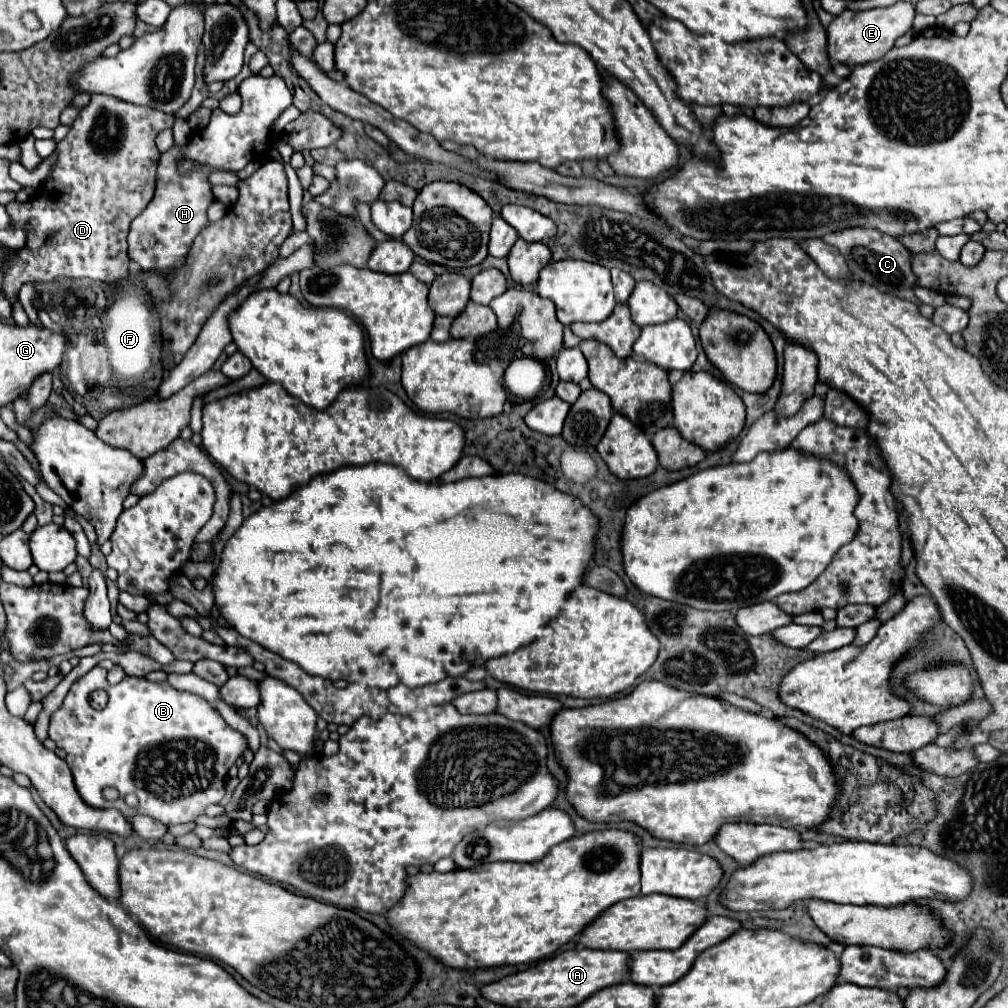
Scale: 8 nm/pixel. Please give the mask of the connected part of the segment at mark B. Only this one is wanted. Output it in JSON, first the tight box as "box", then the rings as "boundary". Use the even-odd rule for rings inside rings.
{"box":[48,667,248,825],"boundary":[[[102,667],[90,669],[84,677],[80,677],[78,681],[72,683],[72,687],[70,687],[66,699],[64,699],[64,705],[62,705],[60,709],[56,709],[56,711],[50,715],[50,733],[48,733],[48,737],[50,737],[58,747],[62,747],[62,749],[66,751],[66,761],[68,761],[68,767],[72,769],[74,785],[76,785],[78,793],[80,793],[80,797],[82,797],[82,801],[84,801],[86,805],[90,805],[90,807],[94,807],[94,809],[110,809],[110,807],[114,807],[114,809],[118,809],[122,815],[126,815],[126,819],[130,819],[130,817],[136,815],[136,813],[148,815],[148,817],[152,817],[152,819],[156,819],[156,821],[160,821],[160,823],[164,823],[164,825],[190,823],[190,821],[194,821],[198,815],[204,813],[206,805],[210,805],[210,803],[220,803],[220,799],[224,797],[224,779],[226,779],[226,773],[228,773],[228,769],[236,763],[236,759],[244,753],[244,749],[246,749],[246,745],[248,745],[248,743],[246,743],[246,737],[244,737],[242,733],[234,731],[232,727],[228,727],[226,721],[224,721],[224,719],[220,717],[220,713],[216,711],[216,707],[212,707],[212,705],[210,705],[208,701],[204,701],[202,697],[198,697],[198,695],[194,695],[194,693],[178,691],[178,689],[174,689],[168,681],[152,683],[152,681],[146,681],[144,677],[124,677],[118,685],[110,685],[110,683],[106,681],[106,669],[102,669]],[[94,689],[104,689],[104,691],[108,693],[108,705],[106,705],[102,711],[92,709],[90,703],[88,703],[88,695],[90,695]],[[104,787],[116,787],[116,789],[120,791],[120,799],[118,799],[118,801],[108,801],[108,799],[104,799],[104,795],[102,795]],[[128,793],[134,793],[134,795],[140,799],[140,805],[138,805],[136,809],[132,809],[132,807],[126,805],[124,797],[126,797]]]}

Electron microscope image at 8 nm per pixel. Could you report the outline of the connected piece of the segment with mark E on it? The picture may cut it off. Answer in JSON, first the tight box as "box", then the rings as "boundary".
{"box":[828,3,914,67],"boundary":[[[894,3],[892,7],[878,7],[868,11],[844,11],[844,15],[834,17],[828,27],[828,57],[832,63],[842,63],[848,67],[864,65],[886,55],[894,47],[894,41],[912,29],[914,21],[912,3]]]}

